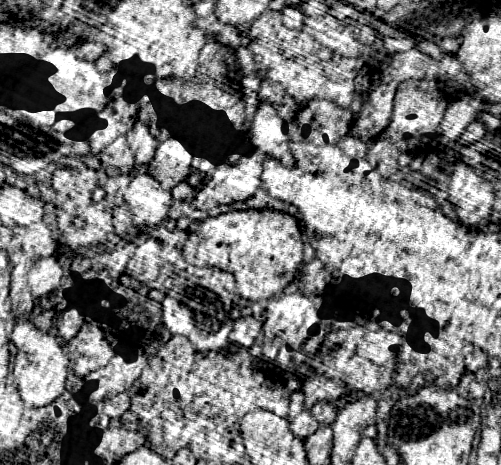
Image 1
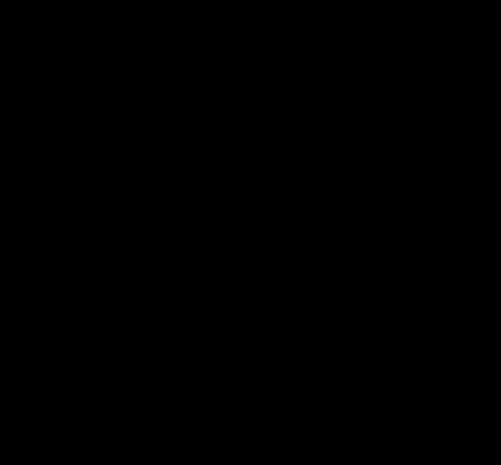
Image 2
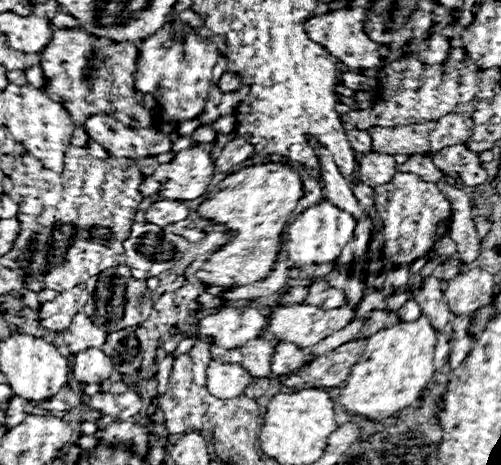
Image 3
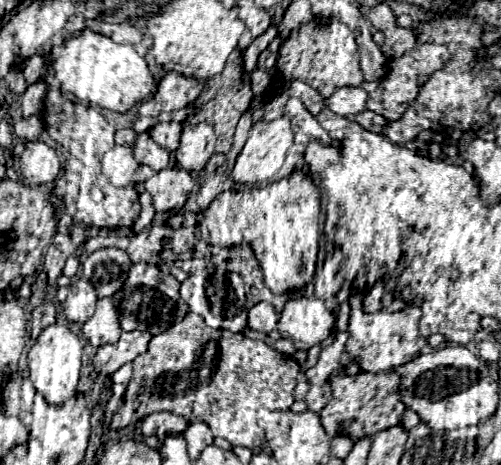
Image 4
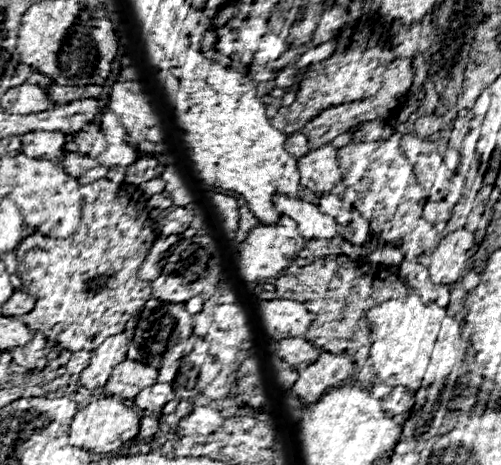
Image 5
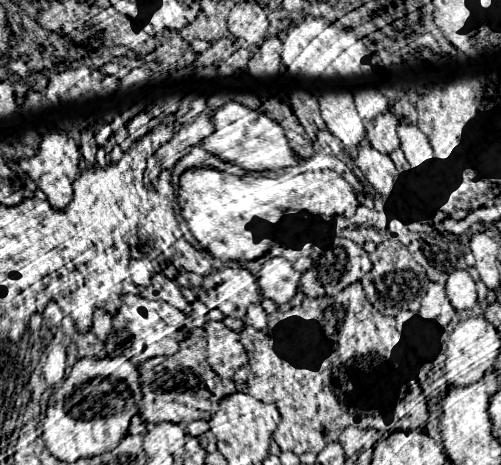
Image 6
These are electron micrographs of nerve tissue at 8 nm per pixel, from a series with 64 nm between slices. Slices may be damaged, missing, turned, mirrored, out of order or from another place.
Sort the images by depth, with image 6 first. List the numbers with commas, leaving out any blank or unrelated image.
6, 3, 4, 5, 1

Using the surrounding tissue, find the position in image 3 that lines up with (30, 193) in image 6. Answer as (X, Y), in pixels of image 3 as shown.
(327, 0)

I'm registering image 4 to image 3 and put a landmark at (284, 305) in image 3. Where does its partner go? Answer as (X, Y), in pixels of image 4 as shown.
(206, 167)

